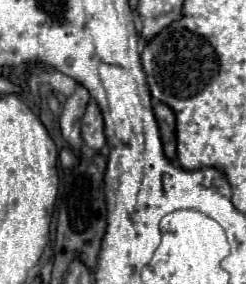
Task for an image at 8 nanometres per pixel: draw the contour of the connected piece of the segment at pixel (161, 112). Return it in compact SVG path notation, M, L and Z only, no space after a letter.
M157 103L153 107L153 111L155 111L155 119L159 123L159 133L161 133L165 155L169 159L175 159L177 157L177 151L175 151L175 145L177 145L177 137L175 137L175 113L165 103Z

